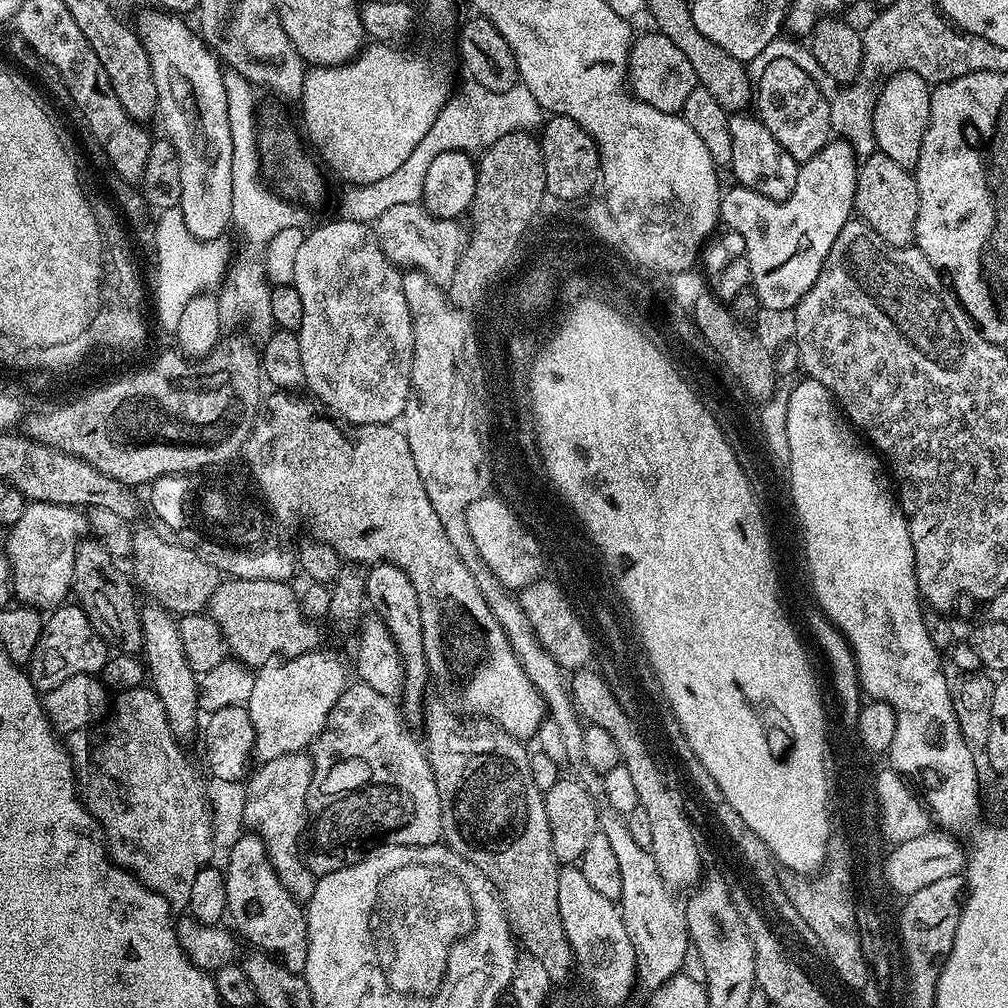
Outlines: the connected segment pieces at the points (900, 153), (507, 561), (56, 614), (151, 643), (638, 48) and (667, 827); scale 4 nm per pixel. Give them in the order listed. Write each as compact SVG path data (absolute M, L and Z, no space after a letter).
M902 70L887 77L875 93L876 105L873 108L873 138L875 147L886 158L898 162L898 166L912 170L918 162L922 150L922 138L930 122L930 98L932 88L922 75L914 70Z
M480 496L478 502L468 507L464 521L482 562L486 562L494 578L509 590L519 590L541 579L544 564L546 568L546 552L537 533L517 516L517 509L507 499L496 496Z
M65 602L45 619L38 646L34 646L34 654L26 665L26 671L34 687L46 693L54 686L66 682L66 678L74 678L74 674L100 674L109 657L107 642L94 630L94 626L90 626L90 618L86 618L80 605Z
M145 607L140 613L140 621L144 631L142 661L146 669L147 679L150 681L152 691L158 694L158 698L166 710L166 718L170 722L170 728L177 740L187 742L187 740L194 739L195 736L197 739L198 729L202 724L202 720L199 720L202 713L198 702L197 672L191 668L186 660L179 626L173 613L169 612L167 608L151 607Z
M658 30L651 31L644 32L641 36L639 33L628 49L627 87L631 95L646 102L646 106L654 106L654 110L683 113L687 95L698 86L694 66L690 66L690 58L686 58L686 54L682 54L682 50L678 50L670 38Z
M591 667L575 669L568 680L569 691L572 694L572 701L579 712L581 719L584 719L588 724L594 724L600 729L606 729L607 733L613 738L614 742L618 743L621 763L624 763L626 770L629 771L630 778L633 779L633 785L638 791L639 804L641 808L646 810L649 815L650 827L653 828L653 841L651 842L650 851L655 860L655 865L658 866L658 872L663 880L667 882L671 888L684 888L686 886L693 887L699 883L702 872L702 860L700 858L700 850L698 848L698 836L694 826L687 814L686 801L684 802L681 794L672 788L665 776L660 770L651 751L651 745L644 741L638 728L634 722L628 718L622 706L618 704L609 684L599 671L590 670Z

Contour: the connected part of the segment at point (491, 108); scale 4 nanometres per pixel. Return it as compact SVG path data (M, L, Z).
M475 82L468 85L460 93L453 95L444 104L443 110L434 118L434 124L430 130L426 130L426 138L414 146L414 150L394 170L394 174L387 178L378 178L378 182L361 184L359 186L345 187L345 192L340 196L339 215L345 220L362 220L374 222L386 210L393 206L403 204L420 204L423 196L423 179L426 178L426 166L438 158L446 150L458 150L469 154L479 153L488 148L496 139L511 131L536 130L542 124L542 109L534 94L525 84L516 83L510 90L495 92L486 90L486 86Z

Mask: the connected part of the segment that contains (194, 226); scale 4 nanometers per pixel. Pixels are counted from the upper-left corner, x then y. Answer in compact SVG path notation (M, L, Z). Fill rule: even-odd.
M160 15L164 16L144 16L135 21L134 27L137 33L142 34L146 54L152 57L154 86L160 95L158 120L168 127L167 139L176 146L184 174L182 207L186 229L195 239L212 240L223 237L224 224L226 228L232 222L232 139L228 107L224 105L225 69L218 63L216 53L204 43L199 31L194 30L193 25L191 28L184 24L183 15Z

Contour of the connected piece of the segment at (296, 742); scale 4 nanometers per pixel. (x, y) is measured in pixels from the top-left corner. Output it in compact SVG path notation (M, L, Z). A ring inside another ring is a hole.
M324 651L267 660L255 669L254 691L246 707L254 726L252 750L257 761L303 752L324 731L338 698L350 683L349 665L347 668L334 653Z

